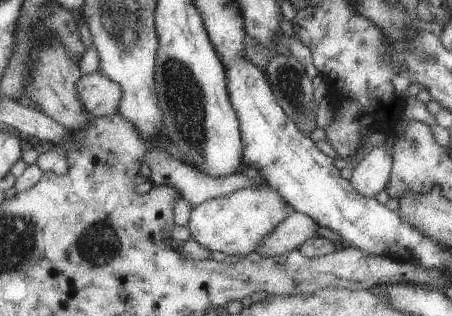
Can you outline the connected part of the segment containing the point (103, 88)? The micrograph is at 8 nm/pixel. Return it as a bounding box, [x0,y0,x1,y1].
[78,70,125,117]

